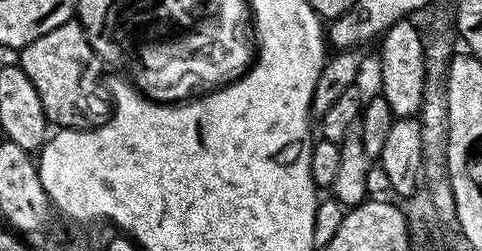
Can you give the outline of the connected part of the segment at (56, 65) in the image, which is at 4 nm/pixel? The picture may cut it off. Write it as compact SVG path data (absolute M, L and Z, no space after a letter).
M76 19L65 22L59 29L54 29L51 33L46 33L43 37L36 37L36 41L32 41L29 45L21 48L20 66L24 69L24 73L28 73L28 77L32 81L32 85L36 85L36 93L40 93L40 101L44 105L44 113L47 120L51 124L55 123L55 128L58 129L89 129L91 127L103 127L105 123L111 122L112 119L112 99L108 94L107 88L104 86L104 79L102 83L102 70L104 70L104 64L102 58L97 55L92 49L92 45L88 41L88 37L83 32L83 27L78 23Z

